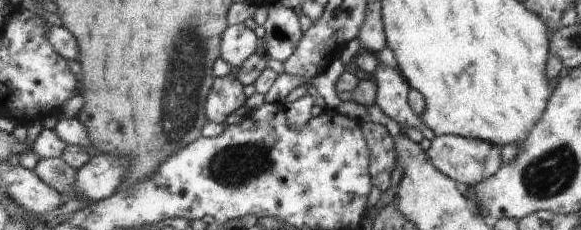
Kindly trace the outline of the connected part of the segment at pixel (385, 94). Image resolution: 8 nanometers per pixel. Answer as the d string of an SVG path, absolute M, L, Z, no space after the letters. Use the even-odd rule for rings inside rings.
M379 61L374 73L377 81L376 104L381 111L396 121L403 130L408 127L415 127L420 131L425 140L425 144L436 137L431 129L426 128L420 116L415 115L408 104L408 83L398 70L385 66Z

